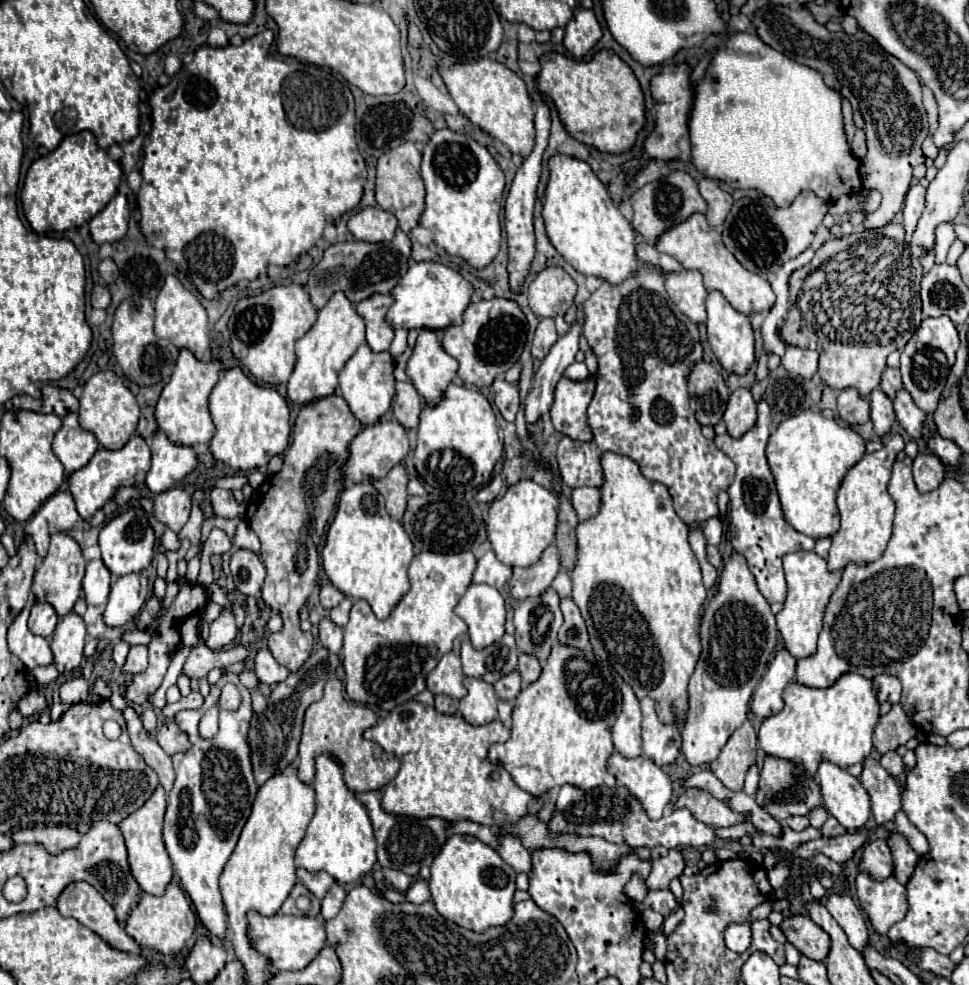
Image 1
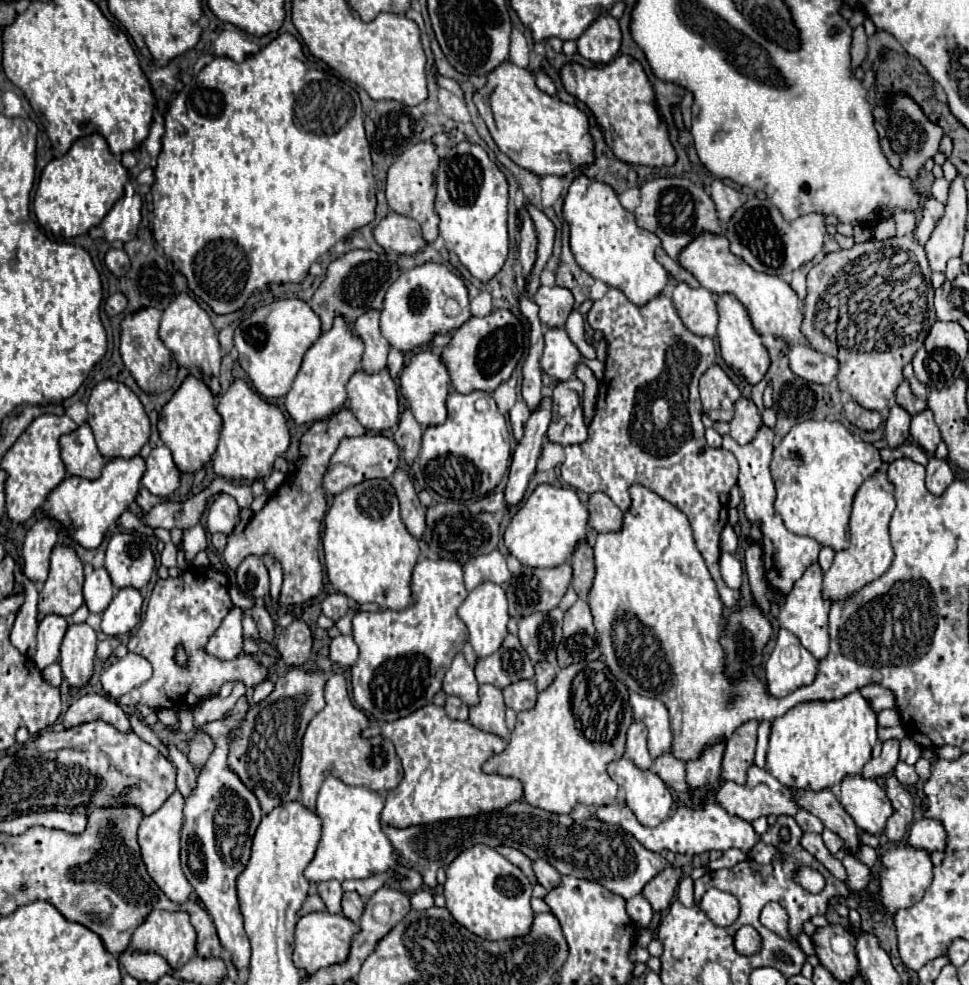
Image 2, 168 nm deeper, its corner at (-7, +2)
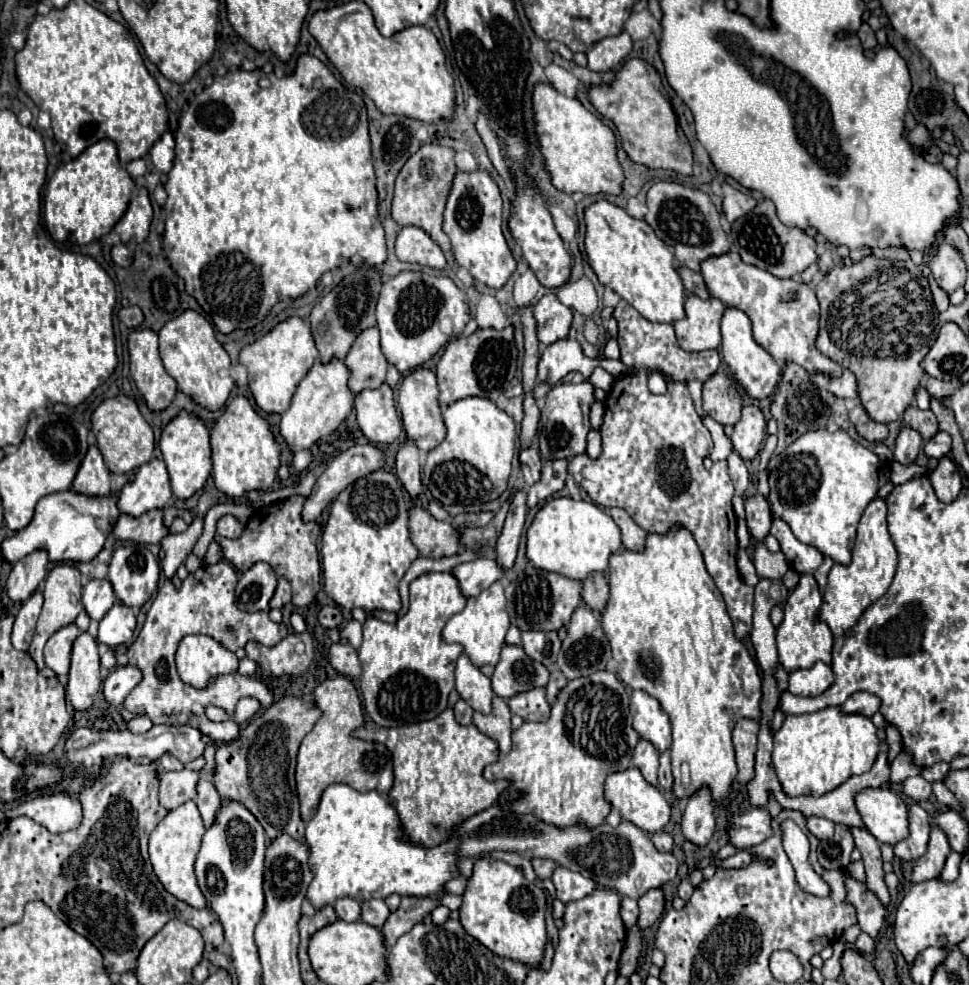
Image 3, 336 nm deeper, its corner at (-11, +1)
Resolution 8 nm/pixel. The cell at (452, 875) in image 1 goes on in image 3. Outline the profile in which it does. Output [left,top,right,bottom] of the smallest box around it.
[459,857,547,967]

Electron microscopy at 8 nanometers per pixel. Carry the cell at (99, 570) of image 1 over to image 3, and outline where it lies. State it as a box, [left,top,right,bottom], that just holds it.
[81,579,117,621]

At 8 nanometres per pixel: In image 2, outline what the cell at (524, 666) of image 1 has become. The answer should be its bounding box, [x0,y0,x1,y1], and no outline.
[535,662,555,692]

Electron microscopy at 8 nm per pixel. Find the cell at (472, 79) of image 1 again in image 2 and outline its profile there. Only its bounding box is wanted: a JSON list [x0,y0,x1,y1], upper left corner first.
[473,62,595,176]

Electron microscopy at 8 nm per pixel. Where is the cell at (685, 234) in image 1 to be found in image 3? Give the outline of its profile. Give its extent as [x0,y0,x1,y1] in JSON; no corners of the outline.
[701,251,843,377]

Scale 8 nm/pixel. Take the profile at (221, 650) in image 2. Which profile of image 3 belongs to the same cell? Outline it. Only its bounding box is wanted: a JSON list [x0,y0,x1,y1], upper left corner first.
[175,635,239,687]

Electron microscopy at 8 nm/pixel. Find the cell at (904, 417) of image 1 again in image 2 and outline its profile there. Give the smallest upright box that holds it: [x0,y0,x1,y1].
[911,410,941,452]

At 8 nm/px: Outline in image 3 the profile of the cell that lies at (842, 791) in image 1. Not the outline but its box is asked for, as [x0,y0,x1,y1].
[855,787,907,845]

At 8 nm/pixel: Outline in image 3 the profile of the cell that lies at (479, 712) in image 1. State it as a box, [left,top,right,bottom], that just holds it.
[473,695,511,753]

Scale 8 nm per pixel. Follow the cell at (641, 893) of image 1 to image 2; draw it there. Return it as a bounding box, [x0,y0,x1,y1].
[383,800,669,900]

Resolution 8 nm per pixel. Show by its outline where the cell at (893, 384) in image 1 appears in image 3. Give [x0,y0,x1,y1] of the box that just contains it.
[903,405,939,441]

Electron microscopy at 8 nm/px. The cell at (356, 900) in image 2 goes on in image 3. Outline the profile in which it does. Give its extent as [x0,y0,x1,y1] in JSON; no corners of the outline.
[361,899,389,927]

